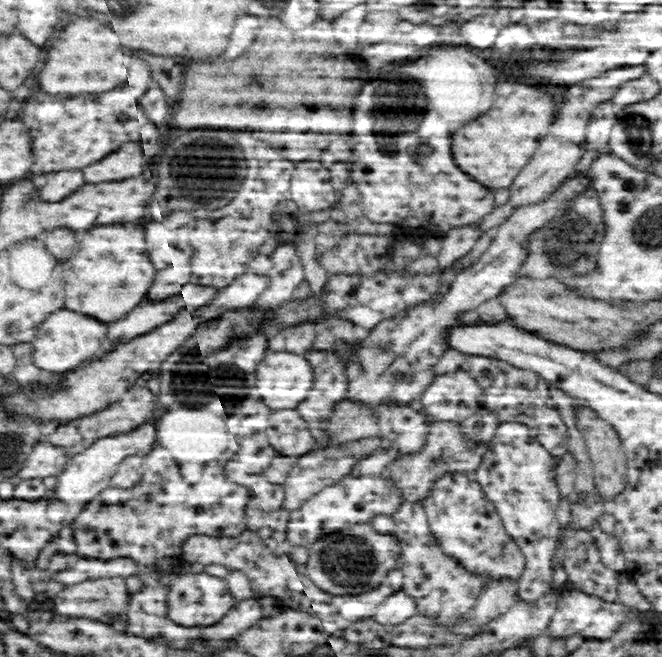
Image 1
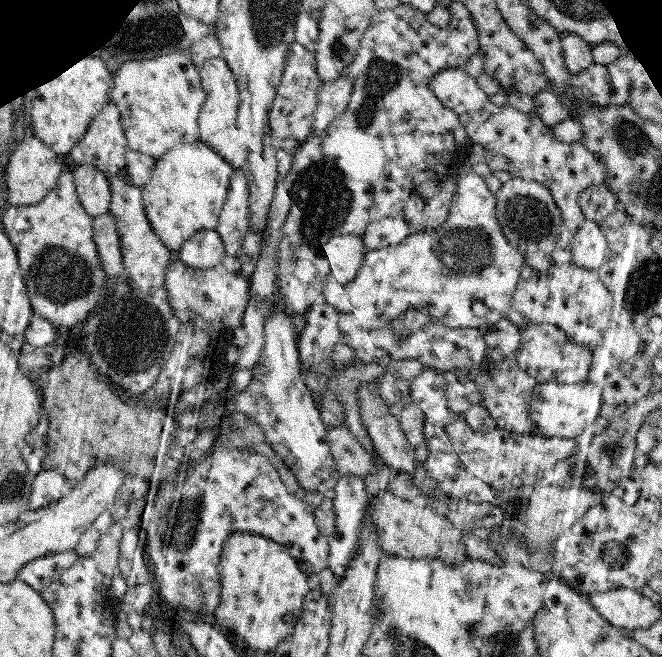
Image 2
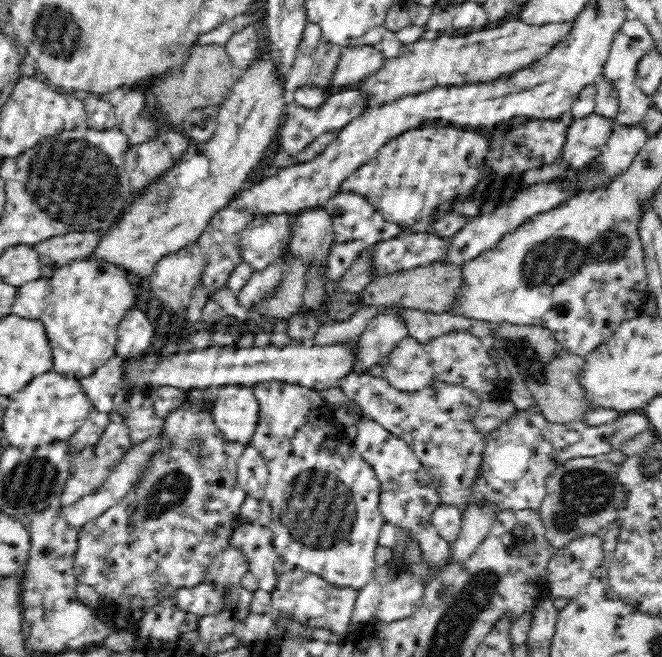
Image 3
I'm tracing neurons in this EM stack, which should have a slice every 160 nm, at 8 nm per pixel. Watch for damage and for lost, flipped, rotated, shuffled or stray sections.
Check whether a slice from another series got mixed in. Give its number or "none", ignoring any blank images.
none

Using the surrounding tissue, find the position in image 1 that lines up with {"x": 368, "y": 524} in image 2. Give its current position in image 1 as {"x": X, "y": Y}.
{"x": 490, "y": 272}

